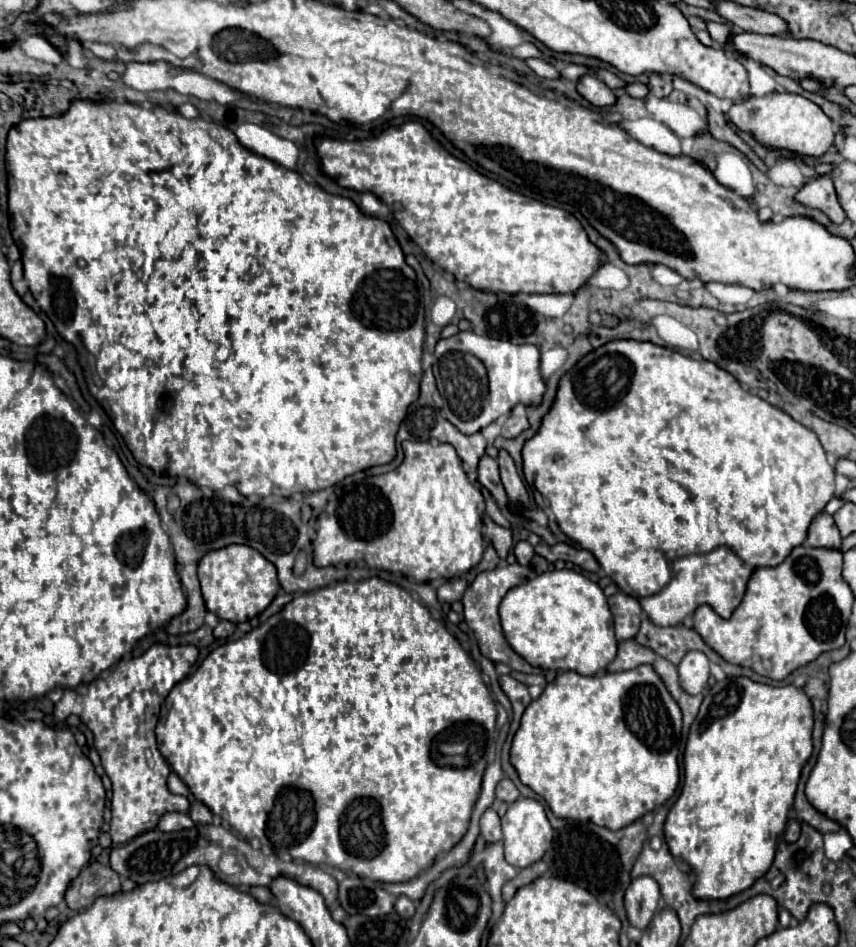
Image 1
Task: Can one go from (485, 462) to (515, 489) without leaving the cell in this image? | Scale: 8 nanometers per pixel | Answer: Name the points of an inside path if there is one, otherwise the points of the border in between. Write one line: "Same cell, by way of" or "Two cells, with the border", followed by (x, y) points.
Two cells, with the border (497, 460), (500, 471), (500, 478), (502, 484), (504, 485), (508, 500)

